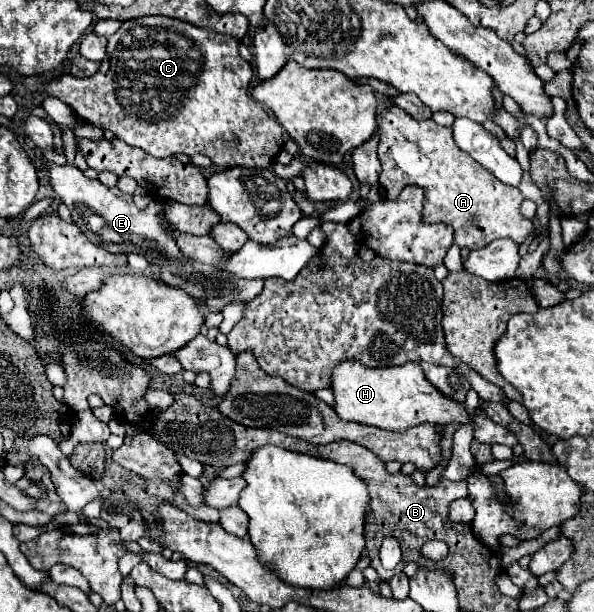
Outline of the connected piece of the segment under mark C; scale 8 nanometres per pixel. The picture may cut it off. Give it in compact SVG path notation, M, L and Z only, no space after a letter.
M142 16L122 22L120 30L108 38L106 58L94 76L72 82L72 74L64 74L40 86L38 92L42 96L62 100L80 120L102 130L110 130L122 142L142 148L156 158L204 154L222 168L270 168L278 152L284 148L288 134L266 112L266 108L250 96L254 70L240 56L240 44L242 42L238 38L230 38L176 18Z

